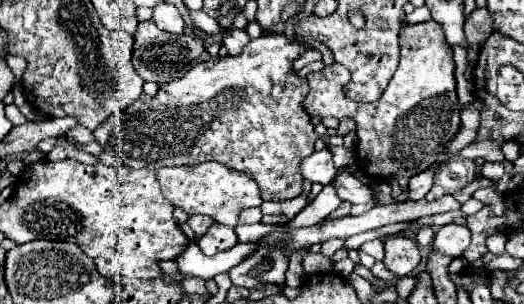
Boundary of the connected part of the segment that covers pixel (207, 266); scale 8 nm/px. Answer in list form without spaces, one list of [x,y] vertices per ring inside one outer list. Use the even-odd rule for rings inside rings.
[[[191,243],[179,257],[177,257],[177,265],[179,265],[179,271],[181,275],[179,277],[169,277],[168,274],[163,273],[162,277],[166,283],[173,283],[173,281],[181,281],[189,275],[195,275],[195,277],[201,277],[201,279],[213,279],[217,273],[225,273],[229,271],[233,265],[241,263],[247,255],[251,255],[253,251],[257,251],[259,243],[237,243],[235,247],[219,253],[219,255],[213,255],[213,257],[207,257],[201,253],[201,249]]]

